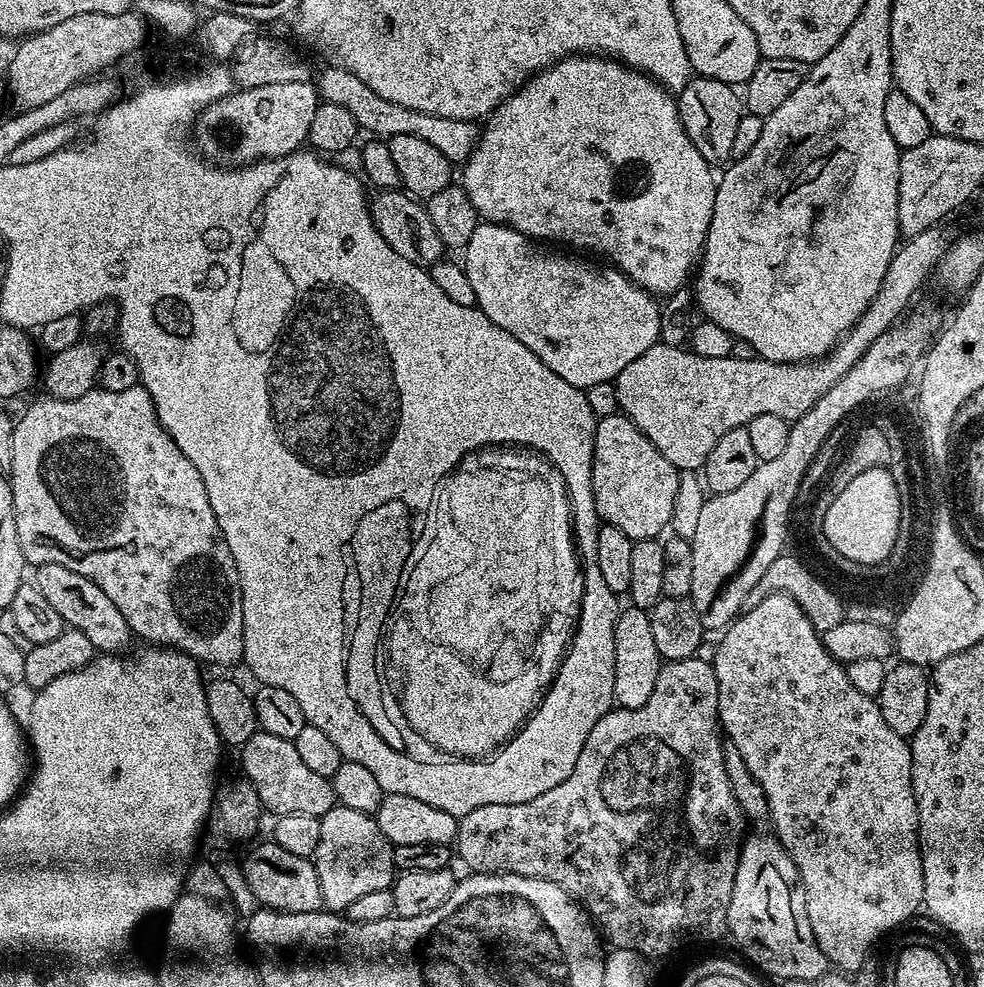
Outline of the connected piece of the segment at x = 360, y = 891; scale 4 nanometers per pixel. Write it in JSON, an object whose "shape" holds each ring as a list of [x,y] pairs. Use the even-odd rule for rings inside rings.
{"shape":[[[331,808],[320,817],[318,850],[314,857],[318,886],[322,890],[322,904],[329,912],[343,913],[359,896],[374,890],[391,889],[394,879],[392,863],[393,845],[378,830],[369,813],[341,808]]]}

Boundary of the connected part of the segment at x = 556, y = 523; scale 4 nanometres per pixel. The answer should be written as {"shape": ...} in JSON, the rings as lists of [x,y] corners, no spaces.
{"shape":[[[491,448],[489,453],[476,456],[466,462],[461,471],[455,471],[453,476],[443,480],[426,505],[428,516],[425,536],[408,560],[408,570],[399,595],[396,623],[393,634],[390,635],[388,659],[391,667],[400,675],[404,704],[407,707],[406,717],[440,747],[441,753],[481,754],[488,748],[500,746],[500,740],[512,733],[516,723],[528,719],[543,702],[548,684],[560,669],[566,641],[570,639],[570,630],[574,627],[578,601],[584,597],[585,569],[582,564],[580,568],[580,560],[576,557],[578,545],[570,538],[568,503],[556,504],[556,476],[550,462],[543,461],[538,456],[531,456],[528,452],[515,456],[508,450]]]}

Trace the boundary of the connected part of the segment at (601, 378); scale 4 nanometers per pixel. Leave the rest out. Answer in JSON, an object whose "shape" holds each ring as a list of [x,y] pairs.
{"shape":[[[477,223],[470,242],[462,249],[464,273],[466,278],[470,278],[470,287],[474,290],[475,307],[484,312],[486,318],[490,318],[490,322],[494,322],[494,326],[502,326],[502,330],[506,330],[506,334],[514,334],[514,338],[518,338],[518,342],[522,342],[522,346],[526,346],[526,350],[530,350],[543,364],[550,366],[550,370],[554,370],[554,374],[558,374],[558,378],[570,382],[570,386],[586,390],[590,386],[615,381],[619,372],[626,370],[626,366],[630,366],[630,362],[634,362],[634,358],[646,354],[646,350],[650,350],[650,346],[654,346],[660,340],[661,305],[658,303],[657,297],[637,286],[629,276],[623,276],[616,268],[611,266],[595,268],[592,264],[583,264],[582,261],[571,260],[568,256],[555,256],[554,253],[543,252],[540,248],[543,247],[537,246],[529,237],[524,236],[518,230],[509,228],[507,224]]]}

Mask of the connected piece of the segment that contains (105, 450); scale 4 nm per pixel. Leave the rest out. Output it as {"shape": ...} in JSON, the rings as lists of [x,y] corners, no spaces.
{"shape":[[[137,386],[130,390],[111,392],[102,387],[82,394],[82,398],[73,400],[53,400],[43,398],[32,404],[20,418],[15,421],[13,430],[13,466],[10,473],[12,485],[12,505],[14,506],[14,522],[18,530],[18,546],[22,550],[25,561],[29,565],[57,564],[66,566],[82,578],[90,578],[118,606],[118,614],[122,614],[129,633],[133,637],[141,636],[144,642],[152,646],[175,648],[185,652],[201,665],[207,664],[240,664],[244,658],[244,635],[242,634],[242,598],[238,570],[234,566],[234,558],[230,554],[230,546],[226,546],[226,538],[218,526],[218,518],[214,518],[214,510],[210,510],[210,498],[206,494],[206,482],[202,482],[202,474],[182,454],[168,436],[168,432],[156,417],[156,407],[148,391]]]}

